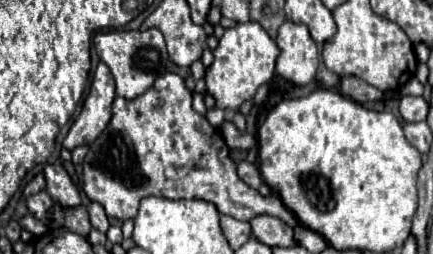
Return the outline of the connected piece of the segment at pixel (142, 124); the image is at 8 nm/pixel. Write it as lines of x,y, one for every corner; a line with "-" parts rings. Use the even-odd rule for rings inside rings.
167,72
155,80
155,84
141,94
135,100
125,100
117,98
113,102
113,116
103,134
89,146
89,152
83,160
83,190
89,196
89,200
99,202
109,218
117,220
129,220
137,216
139,202
141,198
147,196
163,196
171,200
207,200
217,206
221,214
233,216
237,220
251,220
255,216
267,214
283,220
287,226
297,228
299,220
295,218
293,212
279,200
277,194
261,196
255,188
247,186
239,176
237,176
237,166
229,156
229,146
223,140
221,130
213,128
205,116
197,114
191,106
191,92
185,88
185,82
181,76
-
167,166
177,166
177,168
187,168
187,176
181,180
169,180
165,176

